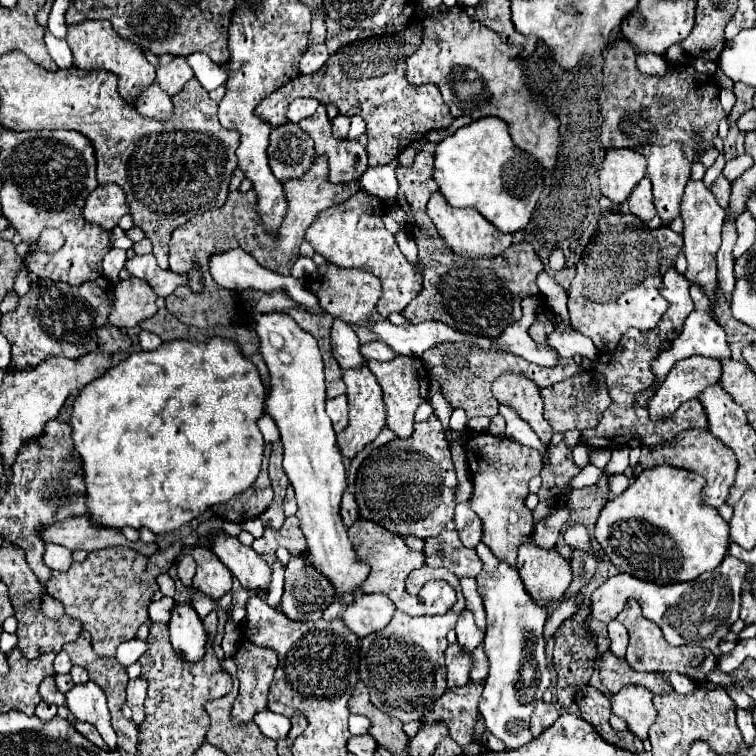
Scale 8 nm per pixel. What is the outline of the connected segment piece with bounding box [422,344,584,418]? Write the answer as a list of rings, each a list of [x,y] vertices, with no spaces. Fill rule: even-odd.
[[[438,344],[430,348],[428,352],[424,352],[422,360],[428,374],[440,382],[444,398],[454,408],[466,408],[468,418],[474,418],[474,416],[492,418],[498,414],[498,402],[494,400],[490,386],[492,386],[492,380],[496,380],[496,376],[502,372],[522,372],[530,380],[534,380],[540,388],[544,388],[560,380],[566,380],[570,376],[576,376],[584,370],[574,360],[564,360],[564,358],[560,358],[560,364],[556,364],[556,368],[540,368],[508,352],[480,352],[476,348],[470,348],[468,344]]]

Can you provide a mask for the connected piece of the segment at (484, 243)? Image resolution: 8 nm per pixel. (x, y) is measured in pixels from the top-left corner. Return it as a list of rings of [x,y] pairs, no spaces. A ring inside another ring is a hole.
[[[434,192],[434,196],[428,200],[428,216],[432,218],[440,238],[448,242],[448,248],[462,256],[462,258],[492,258],[504,252],[512,244],[512,234],[502,234],[496,226],[488,224],[478,212],[472,212],[472,208],[452,208],[440,192]]]

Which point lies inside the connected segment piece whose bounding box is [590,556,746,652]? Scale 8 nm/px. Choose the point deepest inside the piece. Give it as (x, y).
(701, 612)

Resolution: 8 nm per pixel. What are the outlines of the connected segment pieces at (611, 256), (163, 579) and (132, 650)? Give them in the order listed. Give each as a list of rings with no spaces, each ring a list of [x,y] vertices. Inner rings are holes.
[[[604,212],[598,230],[586,246],[570,288],[568,312],[570,326],[588,336],[598,352],[612,352],[616,340],[630,328],[650,330],[666,312],[668,302],[660,296],[664,272],[674,266],[682,252],[682,234],[670,228],[650,230],[640,218],[632,214]],[[656,240],[658,240],[658,268],[656,268]]]
[[[161,574],[157,577],[159,589],[165,597],[174,597],[175,594],[175,581],[169,574]]]
[[[134,638],[134,640],[128,640],[128,642],[120,644],[120,648],[116,650],[116,660],[128,668],[128,666],[132,666],[144,652],[146,652],[146,642]]]

